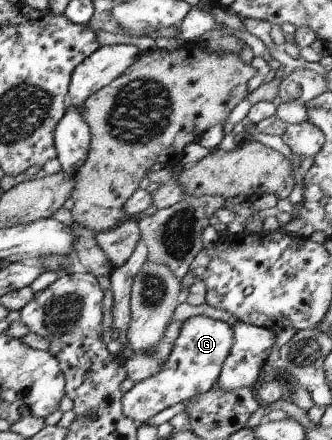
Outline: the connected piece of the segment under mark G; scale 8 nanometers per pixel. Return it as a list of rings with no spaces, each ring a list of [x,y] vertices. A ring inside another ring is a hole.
[[[204,315],[185,319],[161,368],[122,393],[120,400],[122,413],[138,423],[150,419],[175,403],[186,402],[207,392],[221,376],[222,362],[228,355],[231,345],[232,327],[224,321],[214,320]]]

